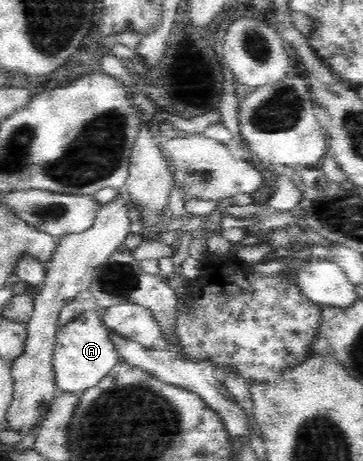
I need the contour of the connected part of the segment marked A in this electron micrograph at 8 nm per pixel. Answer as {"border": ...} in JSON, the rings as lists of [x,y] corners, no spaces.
{"border":[[[90,308],[76,320],[60,326],[55,342],[52,359],[55,385],[68,394],[81,394],[84,390],[98,386],[108,376],[108,372],[122,361],[111,333],[96,308]]]}

